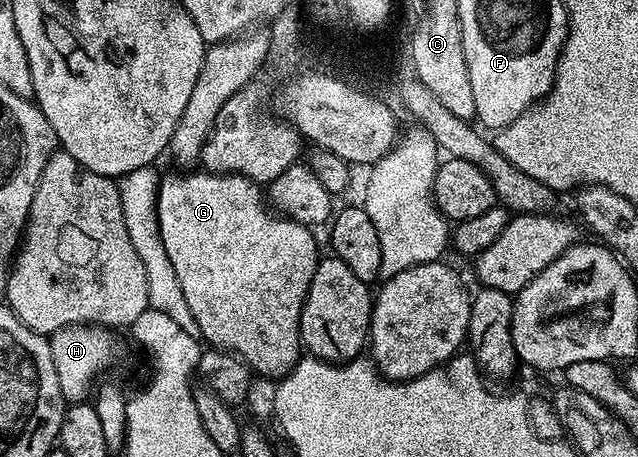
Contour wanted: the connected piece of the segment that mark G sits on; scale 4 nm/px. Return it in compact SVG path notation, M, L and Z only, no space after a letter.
M202 169L192 170L190 173L175 173L179 175L164 174L159 181L159 196L157 197L157 221L159 222L159 242L162 254L167 255L171 262L171 271L179 282L179 291L187 302L187 311L191 314L193 322L199 326L198 334L204 344L212 348L229 351L239 356L256 376L268 375L271 381L278 381L288 375L301 358L301 340L299 337L299 318L311 278L321 258L321 247L315 241L315 232L312 228L301 225L297 221L280 217L269 206L268 200L261 192L260 184L254 183L243 175L212 175Z

